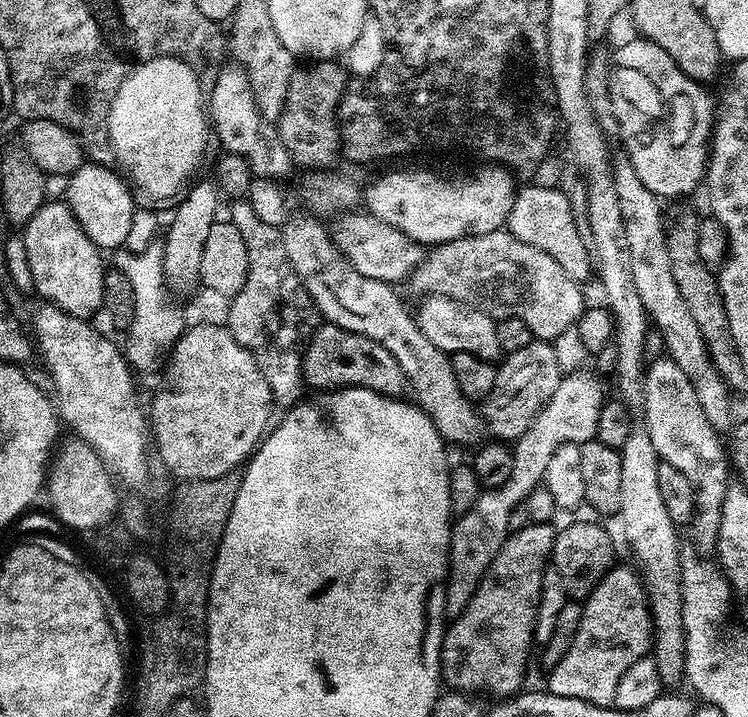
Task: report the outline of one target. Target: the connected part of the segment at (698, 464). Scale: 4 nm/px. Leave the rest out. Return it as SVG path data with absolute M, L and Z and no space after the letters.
M669 358L654 360L647 365L643 408L643 431L648 433L650 442L654 442L654 450L661 461L686 474L696 487L696 514L690 525L692 536L697 540L695 543L701 549L715 549L720 535L720 507L730 483L730 456L725 441L724 444L720 441L723 440L721 433L706 422L706 414L702 414L698 394L694 394L694 386L690 386L690 378L686 378Z

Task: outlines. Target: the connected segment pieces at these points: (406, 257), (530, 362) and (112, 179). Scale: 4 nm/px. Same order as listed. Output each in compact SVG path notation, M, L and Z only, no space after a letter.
M349 210L339 217L340 225L331 233L336 249L358 270L358 274L366 274L366 278L374 278L378 282L386 282L393 286L399 280L407 281L426 255L425 245L414 242L402 234L394 226L369 216L364 210Z
M533 339L526 346L522 346L522 350L514 350L507 353L503 357L504 365L501 363L496 370L496 381L494 382L494 390L490 390L490 394L482 401L482 415L487 431L492 432L497 441L515 442L520 439L522 434L526 434L526 430L530 430L530 426L534 422L536 415L546 406L546 402L554 394L554 390L558 390L562 373L558 362L554 358L554 350L552 344L543 340Z
M85 162L66 180L68 209L72 211L74 218L78 218L90 242L94 242L101 250L116 250L126 245L126 234L130 234L130 222L134 211L134 203L132 204L132 196L128 193L127 186L112 172L115 171L111 167Z

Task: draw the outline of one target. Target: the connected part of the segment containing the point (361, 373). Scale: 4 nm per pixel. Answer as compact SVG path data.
M321 323L309 336L303 358L304 383L309 389L369 388L383 396L405 395L406 381L390 350L362 334L342 330L337 324Z

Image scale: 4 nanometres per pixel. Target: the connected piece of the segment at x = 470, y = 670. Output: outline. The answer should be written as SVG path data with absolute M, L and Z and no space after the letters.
M529 522L526 527L515 529L504 541L502 550L498 550L498 554L494 558L494 562L488 568L488 572L482 578L482 582L478 586L478 590L474 594L474 598L470 598L470 606L466 606L466 610L462 610L460 616L455 617L447 625L444 633L444 645L440 651L440 675L443 683L449 689L459 690L469 694L481 694L480 692L489 692L490 695L496 696L492 698L507 698L515 696L521 691L520 683L524 680L524 667L528 664L528 651L534 648L534 637L536 635L536 607L540 604L540 587L542 586L542 574L544 569L549 567L552 558L552 547L554 546L554 538L557 529L551 523L533 524Z

